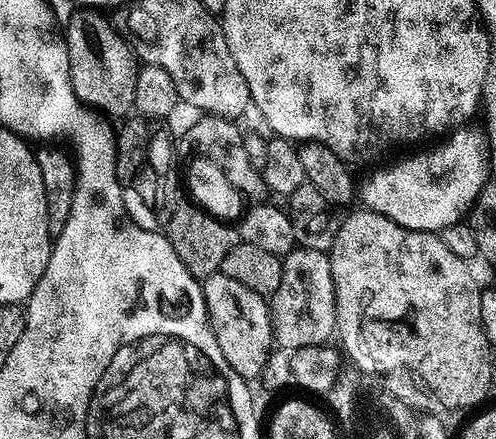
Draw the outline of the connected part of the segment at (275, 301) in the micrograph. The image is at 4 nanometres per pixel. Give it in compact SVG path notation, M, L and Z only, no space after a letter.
M300 248L282 257L281 284L269 297L271 309L271 335L274 343L283 350L314 348L328 343L336 335L335 287L331 257L327 252Z

